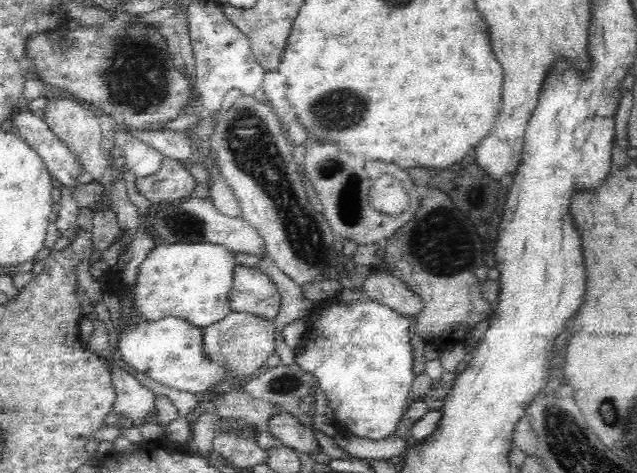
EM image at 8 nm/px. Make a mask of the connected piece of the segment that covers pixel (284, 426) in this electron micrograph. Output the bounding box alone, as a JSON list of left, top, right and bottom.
[266,410,321,453]

